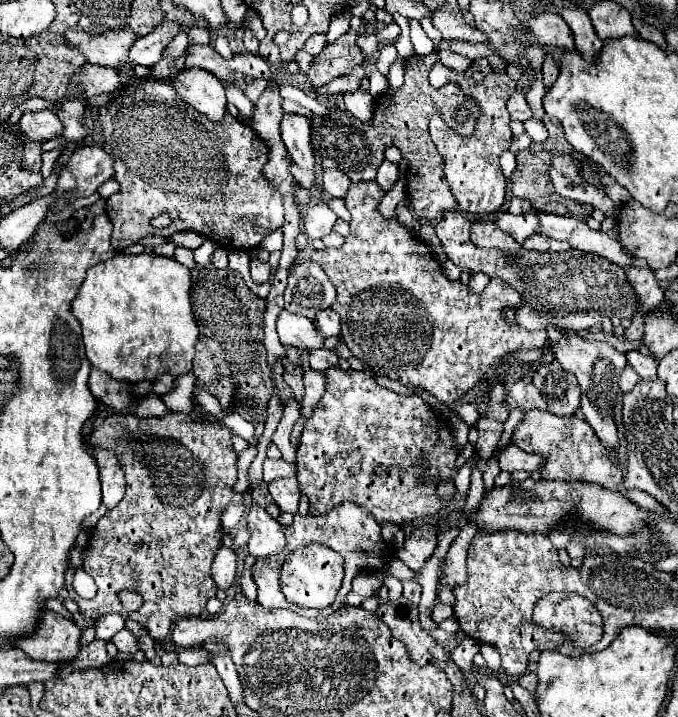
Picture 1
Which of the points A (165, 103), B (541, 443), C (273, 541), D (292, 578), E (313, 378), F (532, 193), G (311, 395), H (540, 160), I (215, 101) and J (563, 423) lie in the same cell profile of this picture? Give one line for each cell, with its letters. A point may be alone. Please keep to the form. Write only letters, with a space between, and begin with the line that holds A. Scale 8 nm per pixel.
A
B J
C
D
E G
F H
I

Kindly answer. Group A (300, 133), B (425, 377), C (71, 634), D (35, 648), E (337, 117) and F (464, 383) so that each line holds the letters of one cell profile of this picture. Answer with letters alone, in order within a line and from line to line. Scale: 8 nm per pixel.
A
B F
C D
E

